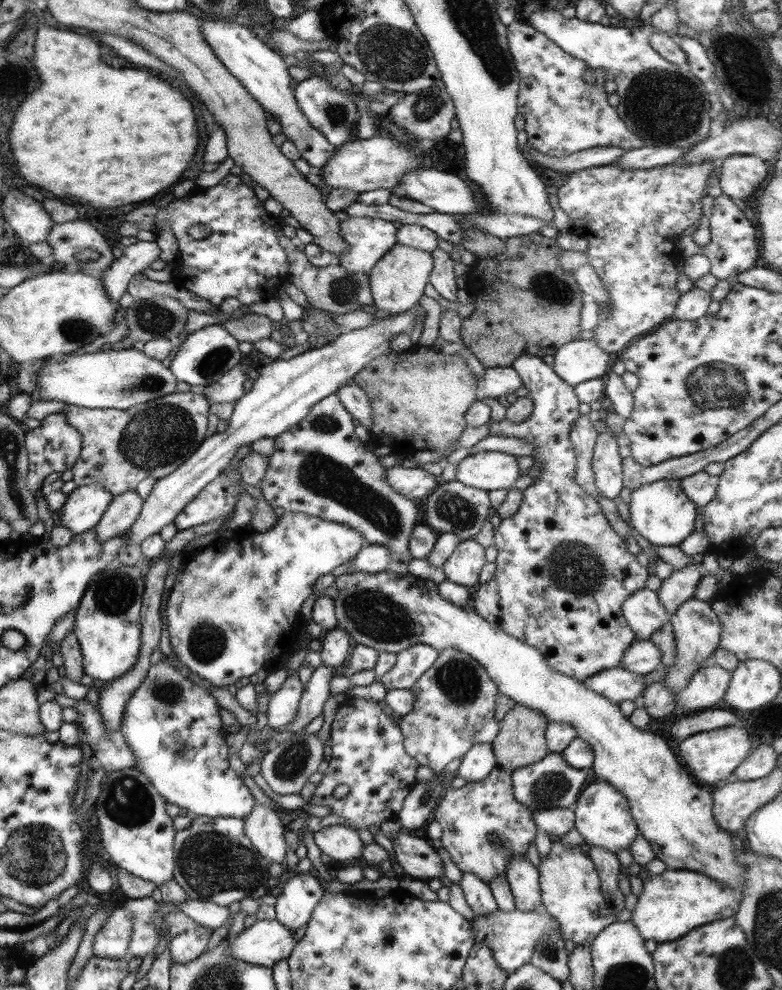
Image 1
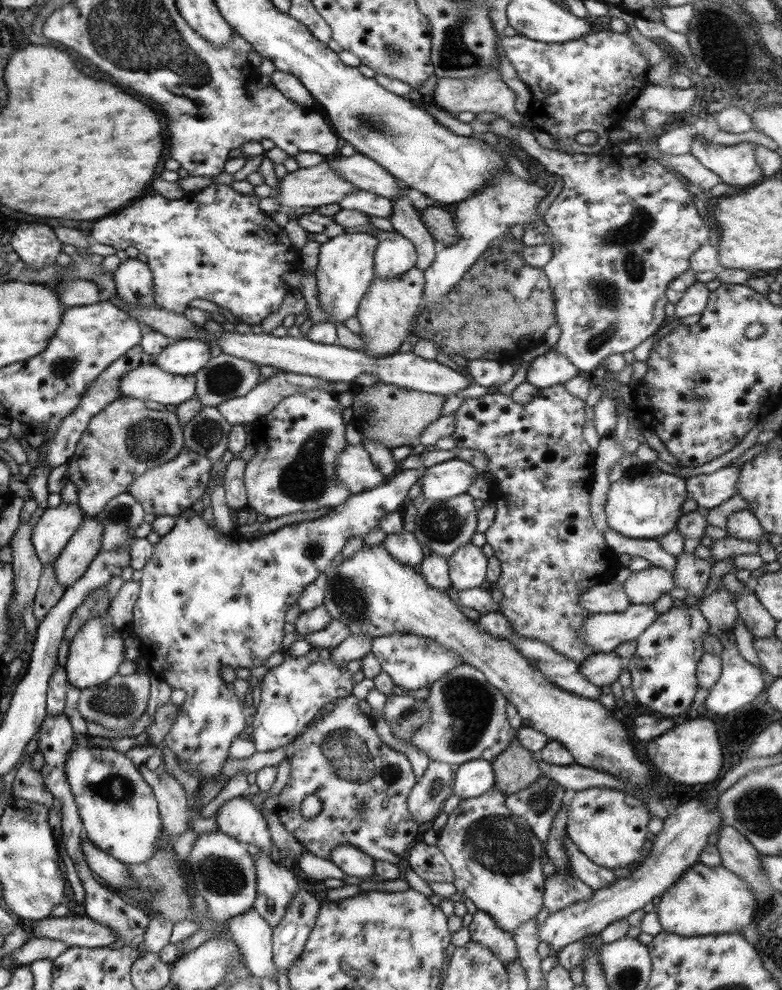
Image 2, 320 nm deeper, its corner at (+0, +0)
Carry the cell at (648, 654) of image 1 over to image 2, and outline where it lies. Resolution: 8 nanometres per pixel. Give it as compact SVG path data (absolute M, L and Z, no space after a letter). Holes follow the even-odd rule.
M599 652L585 657L578 663L577 670L593 686L607 686L616 682L626 661L612 652Z

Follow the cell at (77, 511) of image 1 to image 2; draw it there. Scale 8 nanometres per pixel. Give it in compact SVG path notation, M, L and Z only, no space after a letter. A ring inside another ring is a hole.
M61 502L56 508L45 509L31 529L34 553L43 565L52 564L69 537L83 521L78 505Z

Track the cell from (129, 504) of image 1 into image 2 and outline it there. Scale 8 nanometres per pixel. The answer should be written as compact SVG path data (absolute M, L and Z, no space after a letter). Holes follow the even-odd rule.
M85 517L67 544L52 562L53 574L61 588L75 584L100 550L101 525L94 517Z

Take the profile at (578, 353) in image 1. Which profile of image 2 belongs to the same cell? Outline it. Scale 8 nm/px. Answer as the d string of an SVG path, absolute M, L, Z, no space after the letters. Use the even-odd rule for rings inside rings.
M554 351L537 356L529 366L525 383L541 390L555 385L563 385L567 380L581 374L563 355Z

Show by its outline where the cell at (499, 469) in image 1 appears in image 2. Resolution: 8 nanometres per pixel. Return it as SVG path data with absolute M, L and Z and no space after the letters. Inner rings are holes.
M453 457L431 465L420 476L421 494L425 500L443 501L467 492L476 470Z

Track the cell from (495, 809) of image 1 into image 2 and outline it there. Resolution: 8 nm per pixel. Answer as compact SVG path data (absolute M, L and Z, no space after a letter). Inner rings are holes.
M492 786L487 792L481 794L481 796L476 796L475 798L469 799L460 799L457 806L451 810L447 815L446 823L443 828L437 833L437 842L434 845L443 857L445 861L450 865L453 874L453 886L456 888L456 898L459 899L469 899L474 905L477 911L485 912L491 920L497 925L497 928L500 928L503 932L512 934L512 931L515 930L520 924L527 922L535 918L537 913L541 910L542 907L542 893L544 890L544 876L542 874L542 865L544 862L544 851L542 844L535 839L533 833L531 833L531 828L525 822L524 818L520 816L513 816L511 812L507 810L505 806L505 797L498 788Z

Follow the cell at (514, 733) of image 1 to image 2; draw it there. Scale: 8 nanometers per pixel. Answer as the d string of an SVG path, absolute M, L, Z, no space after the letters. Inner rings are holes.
M516 735L499 756L490 760L494 772L494 786L503 794L515 794L533 784L540 777L540 770L529 750L525 750Z

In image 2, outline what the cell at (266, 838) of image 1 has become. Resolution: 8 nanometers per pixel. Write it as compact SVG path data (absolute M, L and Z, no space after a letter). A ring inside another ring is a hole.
M259 850L254 860L256 896L252 908L273 929L283 919L285 909L297 893L296 877Z

